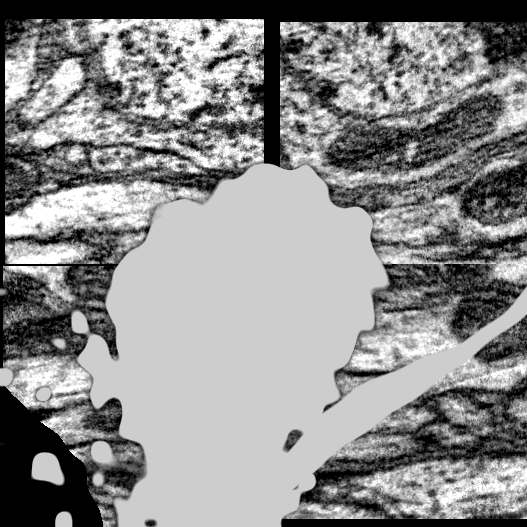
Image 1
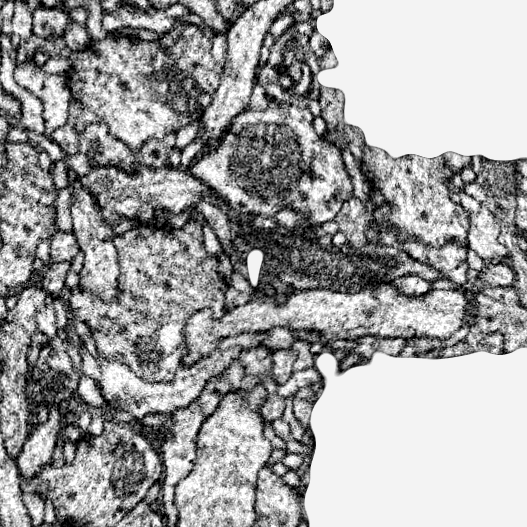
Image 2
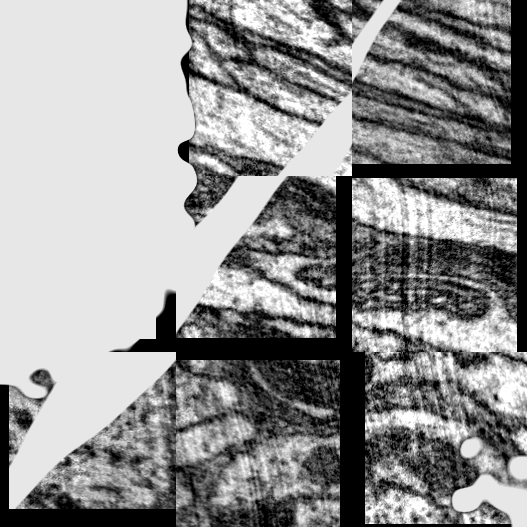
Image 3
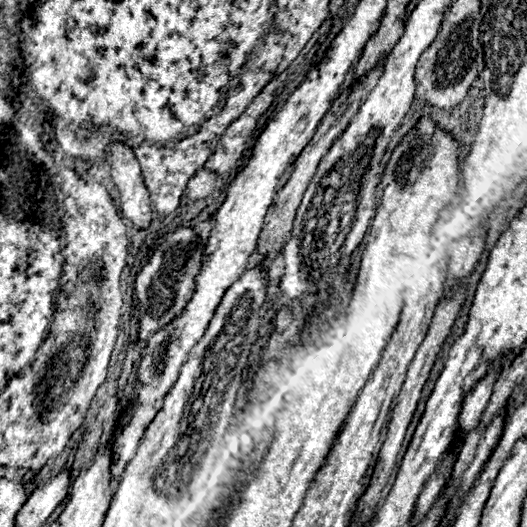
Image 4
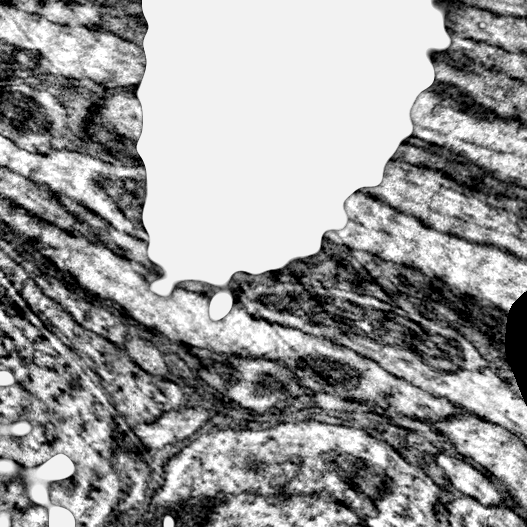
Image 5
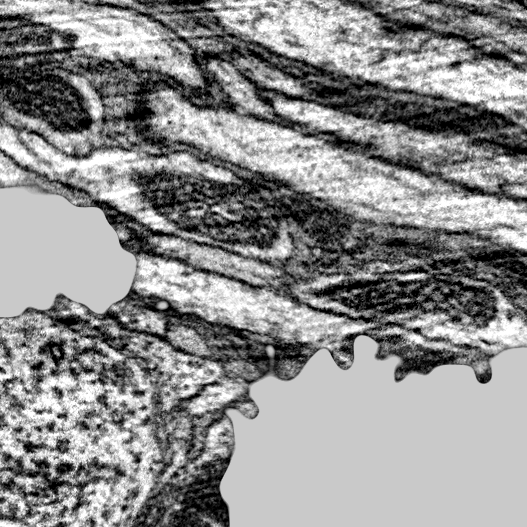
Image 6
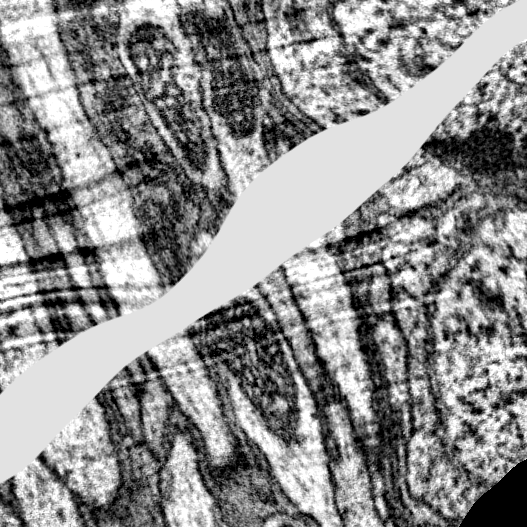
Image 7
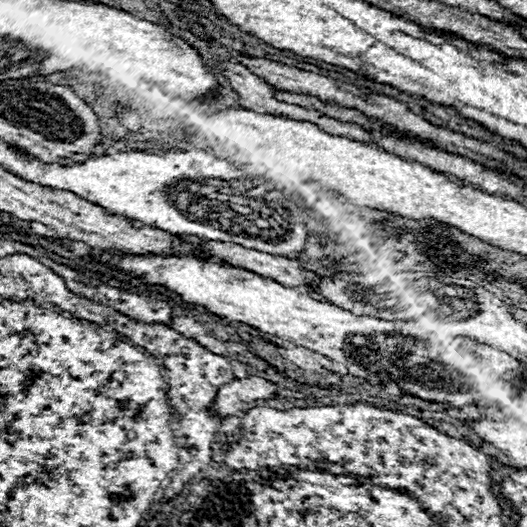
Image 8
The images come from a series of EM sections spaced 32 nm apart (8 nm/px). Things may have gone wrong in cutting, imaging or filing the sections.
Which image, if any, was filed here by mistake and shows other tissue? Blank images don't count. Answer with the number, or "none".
2

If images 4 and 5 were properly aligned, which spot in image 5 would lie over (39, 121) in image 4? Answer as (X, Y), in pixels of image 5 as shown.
(112, 526)

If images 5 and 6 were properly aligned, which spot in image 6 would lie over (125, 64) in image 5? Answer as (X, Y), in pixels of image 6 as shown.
(152, 44)

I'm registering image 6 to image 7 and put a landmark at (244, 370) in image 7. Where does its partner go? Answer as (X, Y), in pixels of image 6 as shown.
(218, 194)

